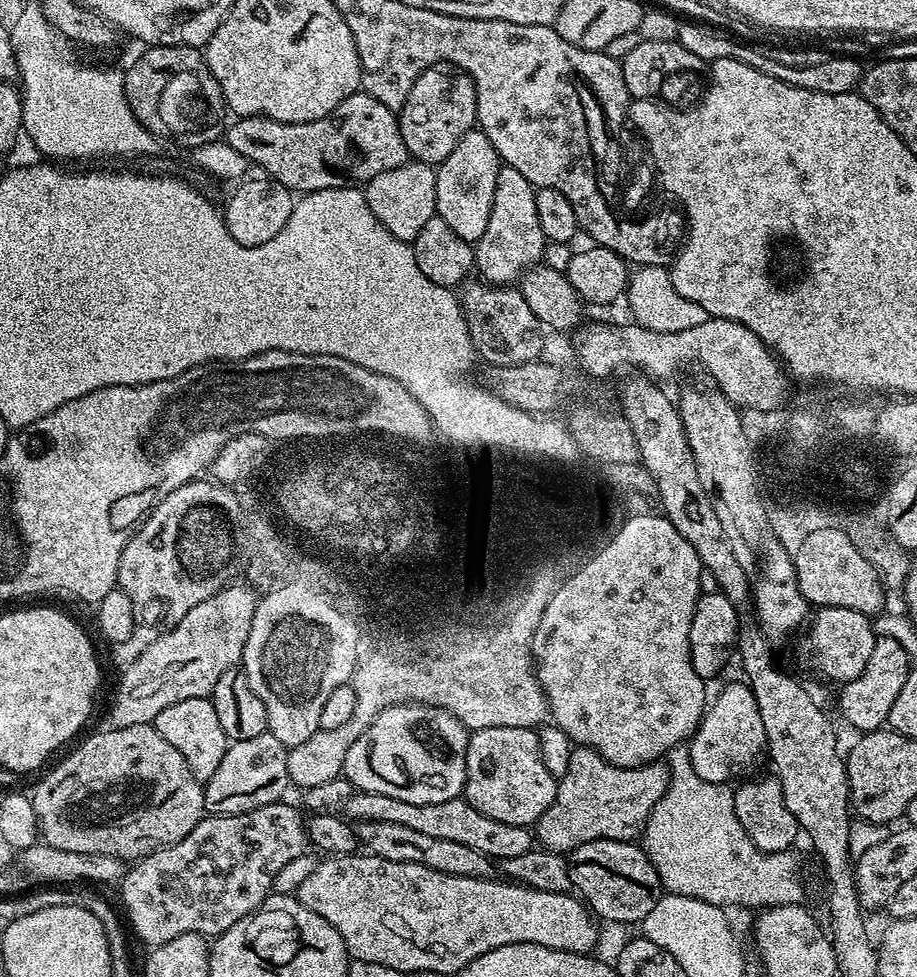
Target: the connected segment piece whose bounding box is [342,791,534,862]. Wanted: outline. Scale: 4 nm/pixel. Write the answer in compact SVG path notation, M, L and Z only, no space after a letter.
M357 791L346 801L342 812L352 822L398 822L401 826L410 826L410 830L430 834L430 838L462 842L462 846L470 846L470 850L478 850L498 862L514 858L518 854L526 854L534 846L533 833L527 827L510 826L506 822L497 822L495 818L486 818L486 814L474 810L474 806L470 806L463 798L433 804L411 804L398 798L390 798L386 794Z

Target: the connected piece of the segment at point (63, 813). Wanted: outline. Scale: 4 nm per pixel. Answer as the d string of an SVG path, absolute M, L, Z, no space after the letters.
M155 723L126 726L125 728L109 727L107 731L94 733L89 740L82 741L57 768L49 767L43 773L45 776L37 782L36 789L31 790L30 797L37 814L39 835L42 837L43 843L50 845L51 848L74 850L78 854L106 854L107 856L117 856L118 859L125 862L136 862L149 856L152 852L158 851L159 848L169 848L182 842L182 838L186 838L186 834L190 834L190 830L194 830L194 826L198 826L198 822L203 820L206 815L204 784L197 780L190 770L190 766L186 766L186 758L182 758L182 754L178 754L178 750L174 750L174 746L170 746L170 742L166 742L166 738L162 738L162 734L158 734Z

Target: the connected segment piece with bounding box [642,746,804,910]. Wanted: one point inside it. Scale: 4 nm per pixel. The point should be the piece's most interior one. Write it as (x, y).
(693, 838)

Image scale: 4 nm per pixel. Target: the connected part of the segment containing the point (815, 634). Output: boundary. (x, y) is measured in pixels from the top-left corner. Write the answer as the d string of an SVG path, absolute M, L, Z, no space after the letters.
M817 607L807 621L807 628L808 633L800 644L800 656L806 667L820 667L830 679L837 680L840 686L847 685L848 681L858 678L858 674L866 670L866 662L870 660L878 639L869 617L858 610Z

